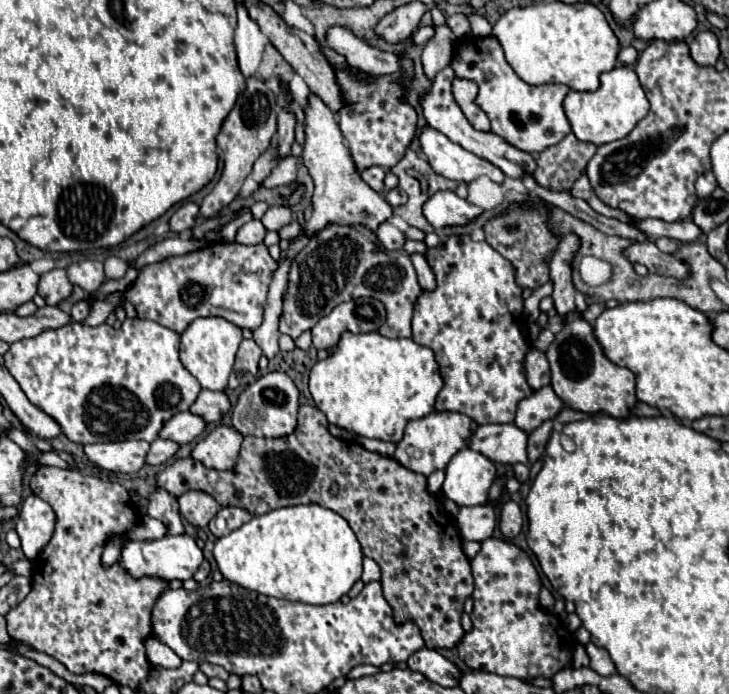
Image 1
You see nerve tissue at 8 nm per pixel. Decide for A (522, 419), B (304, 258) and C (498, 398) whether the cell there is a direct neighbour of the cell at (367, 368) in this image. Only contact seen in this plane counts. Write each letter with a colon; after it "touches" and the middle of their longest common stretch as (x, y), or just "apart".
A: apart
B: touches (392, 337)
C: touches (437, 365)

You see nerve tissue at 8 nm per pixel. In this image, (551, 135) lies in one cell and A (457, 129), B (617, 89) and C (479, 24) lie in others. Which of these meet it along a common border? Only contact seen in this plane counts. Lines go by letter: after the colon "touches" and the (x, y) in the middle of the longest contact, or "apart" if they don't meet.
A: touches (511, 143)
B: touches (565, 112)
C: touches (477, 36)

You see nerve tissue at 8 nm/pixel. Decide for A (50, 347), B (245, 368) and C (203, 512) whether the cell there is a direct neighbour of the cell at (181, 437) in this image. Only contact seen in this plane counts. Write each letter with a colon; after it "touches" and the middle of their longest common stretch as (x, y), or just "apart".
A: touches (170, 419)
B: apart
C: apart

